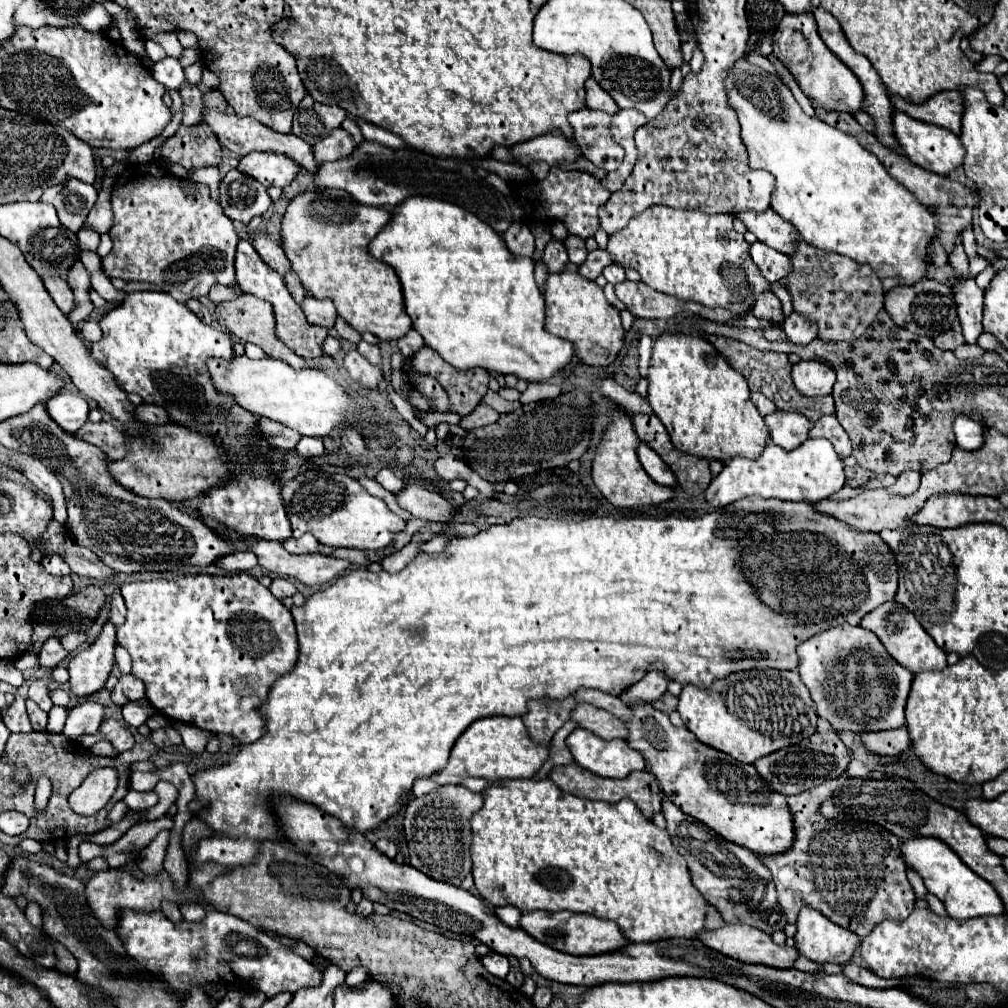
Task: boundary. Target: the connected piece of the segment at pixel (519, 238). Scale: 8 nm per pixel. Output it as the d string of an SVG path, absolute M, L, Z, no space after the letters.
M513 223L513 225L509 227L509 231L505 231L503 239L505 239L509 251L515 253L515 255L531 257L533 251L535 251L533 235L531 235L531 231L529 231L525 225L521 225L521 223Z

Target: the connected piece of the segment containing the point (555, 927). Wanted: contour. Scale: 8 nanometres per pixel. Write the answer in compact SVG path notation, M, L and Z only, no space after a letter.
M523 911L519 927L525 929L533 939L537 939L543 945L549 945L557 951L571 953L571 955L599 955L609 953L615 949L621 949L627 939L621 935L619 927L613 921L603 921L587 913L549 913L549 911Z

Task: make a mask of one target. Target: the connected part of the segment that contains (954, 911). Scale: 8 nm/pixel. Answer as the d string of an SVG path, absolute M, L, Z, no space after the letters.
M909 839L899 845L899 853L907 865L907 869L915 869L927 891L933 893L947 909L949 917L953 919L971 919L971 917L981 917L981 915L1001 915L1003 913L1003 903L999 895L993 891L985 879L969 871L965 863L961 863L959 855L947 845L941 843L941 839Z

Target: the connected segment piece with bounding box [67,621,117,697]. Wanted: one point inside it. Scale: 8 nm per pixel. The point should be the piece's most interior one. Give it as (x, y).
(89, 670)

